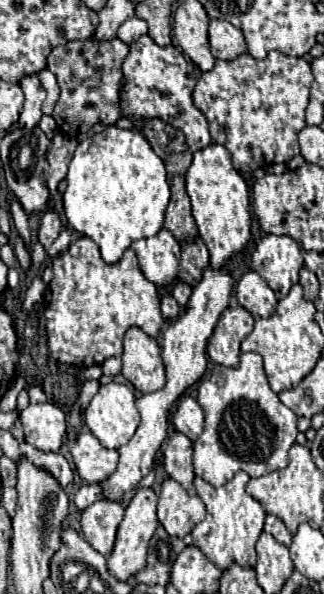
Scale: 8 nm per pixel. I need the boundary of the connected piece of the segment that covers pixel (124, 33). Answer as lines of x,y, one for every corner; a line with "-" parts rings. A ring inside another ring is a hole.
133,17
133,19
129,19
129,21
125,21
121,27
119,27
119,31
117,31
117,37
123,41
123,43
133,43
133,41
137,41
141,35
145,35
147,33
147,23
143,21
143,19
139,19
139,17

